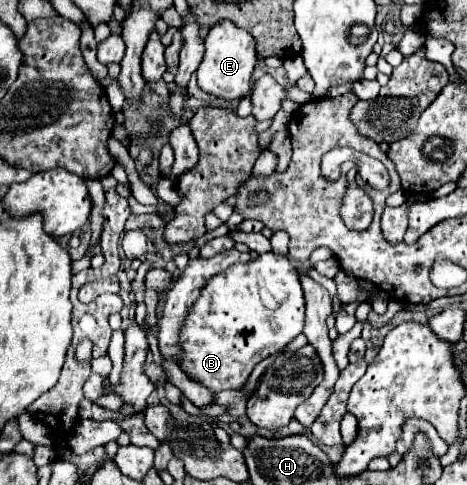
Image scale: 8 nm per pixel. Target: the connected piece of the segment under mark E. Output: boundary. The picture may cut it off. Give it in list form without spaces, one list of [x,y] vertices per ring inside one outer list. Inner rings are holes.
[[[223,21],[211,27],[205,39],[205,57],[197,69],[197,83],[205,93],[211,93],[225,101],[243,99],[251,95],[255,65],[257,65],[255,39],[247,35],[247,31],[243,31],[241,27]]]

